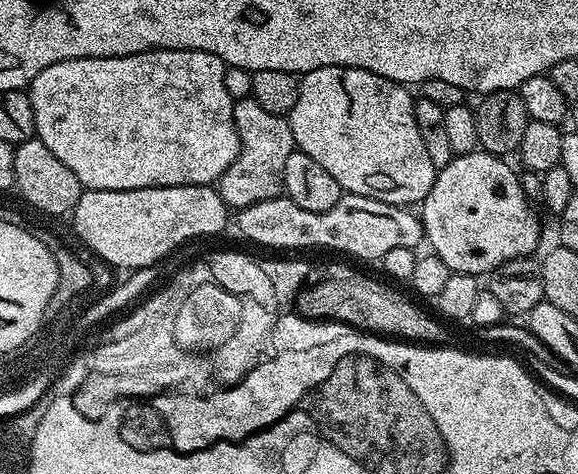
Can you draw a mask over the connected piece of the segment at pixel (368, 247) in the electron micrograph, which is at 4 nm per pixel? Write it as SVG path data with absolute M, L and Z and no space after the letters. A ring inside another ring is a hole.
M344 192L334 207L329 207L329 211L305 211L305 207L297 207L297 203L280 195L238 210L237 217L240 235L248 237L255 245L268 245L271 249L315 249L320 245L323 249L336 249L339 253L348 253L349 256L360 257L363 261L378 262L385 251L393 251L393 247L415 249L419 244L424 244L423 222L416 214L414 217L411 213L414 212L402 205L381 203L372 197Z

